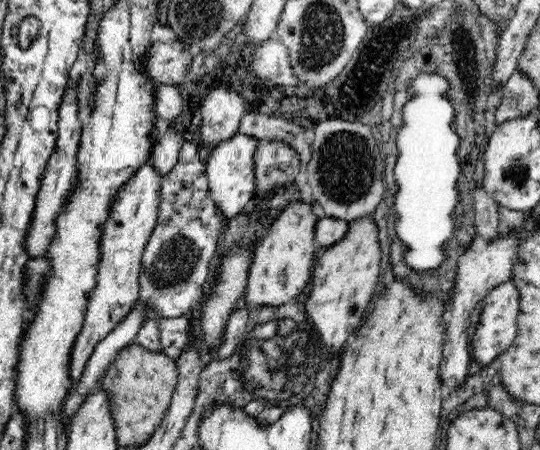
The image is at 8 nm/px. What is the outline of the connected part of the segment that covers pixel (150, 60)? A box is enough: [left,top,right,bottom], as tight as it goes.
[142,38,193,86]

